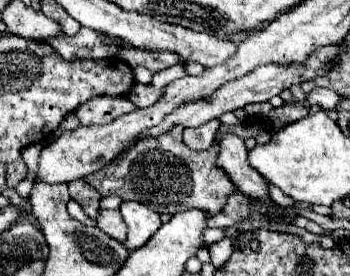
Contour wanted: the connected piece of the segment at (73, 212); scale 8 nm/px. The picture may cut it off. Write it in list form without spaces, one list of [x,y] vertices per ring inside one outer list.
[[[71,199],[67,204],[67,210],[72,218],[83,222],[84,225],[93,226],[95,222],[91,220],[84,212],[81,206],[75,202],[75,200]]]

